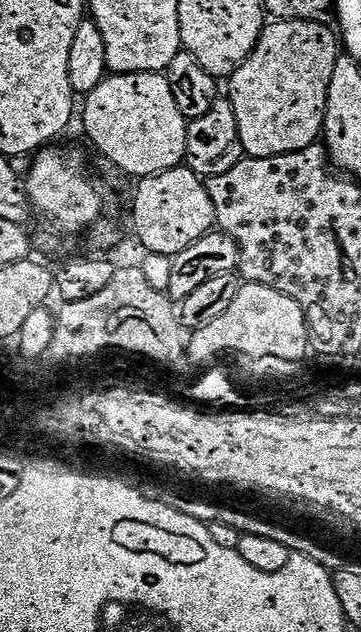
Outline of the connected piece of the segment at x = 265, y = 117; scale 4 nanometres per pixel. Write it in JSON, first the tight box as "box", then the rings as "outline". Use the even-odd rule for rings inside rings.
{"box":[228,19,340,157],"outline":[[[281,19],[270,24],[258,36],[250,58],[239,65],[228,81],[228,100],[236,111],[238,139],[248,157],[295,153],[319,140],[330,80],[338,65],[338,49],[340,53],[339,38],[329,24]]]}

